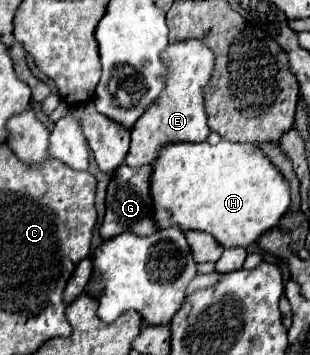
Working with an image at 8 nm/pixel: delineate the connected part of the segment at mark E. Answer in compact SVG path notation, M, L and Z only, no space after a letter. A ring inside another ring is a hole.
M184 39L170 45L166 51L168 65L168 83L164 93L158 97L154 105L138 119L132 129L132 143L126 155L128 167L142 167L152 165L158 159L158 153L164 145L170 143L202 143L210 135L208 117L206 117L206 103L204 103L204 89L208 87L214 71L214 53L206 47L200 39Z

